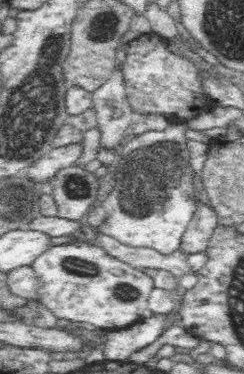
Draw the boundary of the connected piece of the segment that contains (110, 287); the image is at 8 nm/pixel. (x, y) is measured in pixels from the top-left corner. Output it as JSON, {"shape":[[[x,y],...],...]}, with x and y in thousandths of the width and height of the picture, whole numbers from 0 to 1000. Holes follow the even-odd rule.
{"shape":[[[303,642],[295,650],[254,650],[254,655],[213,655],[180,668],[127,703],[156,751],[152,794],[164,810],[213,832],[213,842],[230,853],[270,853],[270,858],[324,858],[389,869],[393,877],[422,882],[492,882],[520,877],[533,866],[574,858],[557,842],[549,853],[549,832],[574,832],[574,810],[549,816],[557,805],[508,805],[484,799],[475,789],[475,767],[492,757],[525,757],[533,767],[549,767],[582,799],[602,799],[631,770],[627,746],[586,719],[566,719],[549,709],[549,719],[525,703],[500,703],[488,693],[443,682],[410,658],[377,655],[361,644]],[[262,687],[311,687],[361,703],[402,709],[402,730],[393,735],[320,735],[279,725],[254,698]]]}

